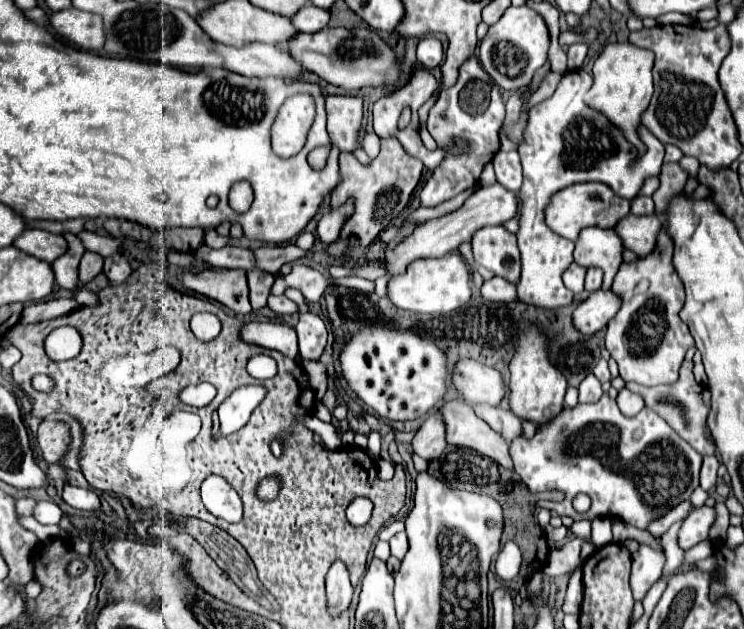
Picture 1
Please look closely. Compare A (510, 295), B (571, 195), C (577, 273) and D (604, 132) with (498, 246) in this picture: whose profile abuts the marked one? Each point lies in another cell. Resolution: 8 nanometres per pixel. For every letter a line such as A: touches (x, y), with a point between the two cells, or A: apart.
A: touches (506, 278)
B: apart
C: apart
D: touches (520, 257)

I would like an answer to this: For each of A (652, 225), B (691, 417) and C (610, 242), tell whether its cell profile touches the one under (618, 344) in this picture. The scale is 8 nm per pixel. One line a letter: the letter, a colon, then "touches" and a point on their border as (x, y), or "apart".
A: touches (655, 246)
B: touches (659, 384)
C: touches (615, 275)

